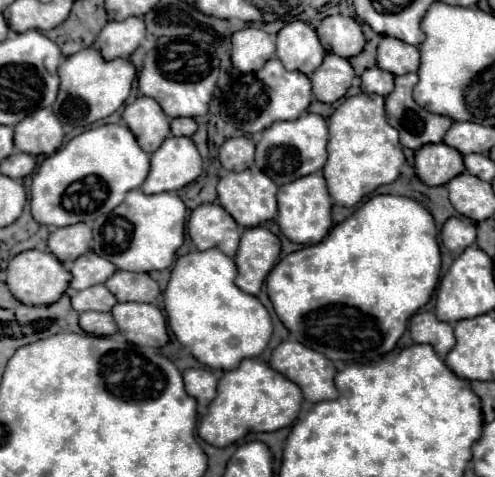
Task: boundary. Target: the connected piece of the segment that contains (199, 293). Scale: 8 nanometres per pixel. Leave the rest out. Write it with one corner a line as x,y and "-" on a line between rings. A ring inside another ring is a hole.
220,249
190,251
178,257
168,287
163,292
164,311
171,332
210,369
236,369
242,359
258,357
272,335
272,321
266,307
238,289
234,283
236,265

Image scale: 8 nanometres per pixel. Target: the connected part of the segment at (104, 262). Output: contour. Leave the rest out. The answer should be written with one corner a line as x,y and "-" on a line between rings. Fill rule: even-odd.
88,251
72,263
70,273
72,273
70,287
84,289
84,287
92,287
96,283
106,283
116,273
116,267
112,267
112,263
108,263
108,259
96,255
94,251

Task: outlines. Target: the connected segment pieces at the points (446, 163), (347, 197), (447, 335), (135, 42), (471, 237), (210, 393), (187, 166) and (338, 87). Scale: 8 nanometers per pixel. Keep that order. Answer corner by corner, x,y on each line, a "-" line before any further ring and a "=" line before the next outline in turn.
446,143
424,145
416,151
416,175
426,185
446,185
460,173
464,173
464,159
=
360,93
348,97
328,117
328,161
324,165
324,177
332,201
342,207
354,207
362,197
376,191
380,185
394,183
404,165
402,145
398,143
398,131
390,127
384,113
384,97
=
416,313
410,319
410,335
414,343
428,343
438,355
446,355
456,339
450,323
438,321
434,313
=
144,16
146,17
128,17
126,21
110,21
100,31
96,43
104,59
128,59
136,51
136,47
144,47
146,51
156,48
158,39
148,39
148,27
=
450,217
444,223
440,237
448,251
462,253
466,247
470,247
476,241
476,225
460,217
=
186,369
184,385
188,395
192,395
198,401
198,405
208,405
216,397
218,379
210,369
=
168,137
152,153
152,169
142,185
144,193
178,191
202,171
202,157
190,137
=
328,53
322,65
312,73
312,93
322,103
334,103
346,95
354,79
354,69
348,59

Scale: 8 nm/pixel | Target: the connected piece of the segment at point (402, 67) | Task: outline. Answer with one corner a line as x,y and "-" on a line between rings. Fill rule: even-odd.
382,37
378,45
378,67
392,75
414,73
420,67
420,51
400,39

